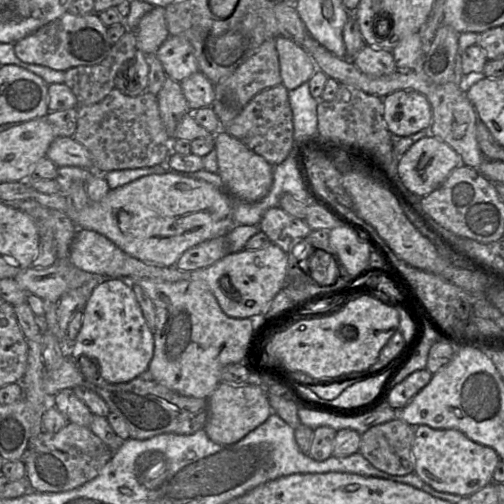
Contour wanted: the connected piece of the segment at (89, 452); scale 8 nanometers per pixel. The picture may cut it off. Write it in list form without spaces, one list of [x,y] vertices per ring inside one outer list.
[[[68,423],[57,433],[43,431],[38,437],[29,439],[29,446],[23,457],[26,478],[32,491],[40,493],[58,493],[73,490],[93,480],[112,459],[113,451],[97,437],[89,427]]]

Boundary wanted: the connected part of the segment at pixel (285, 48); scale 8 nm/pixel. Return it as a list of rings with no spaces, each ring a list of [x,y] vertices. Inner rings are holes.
[[[280,35],[275,40],[282,84],[290,91],[308,82],[317,70],[311,56],[289,38]]]

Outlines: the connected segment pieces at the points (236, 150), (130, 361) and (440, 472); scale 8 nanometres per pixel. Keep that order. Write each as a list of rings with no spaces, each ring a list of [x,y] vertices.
[[[225,130],[214,135],[214,146],[217,152],[218,174],[223,181],[225,191],[230,196],[254,203],[268,194],[273,184],[272,164]]]
[[[107,278],[92,292],[83,310],[82,327],[67,349],[67,355],[77,362],[81,356],[93,359],[99,366],[101,377],[108,383],[126,383],[148,369],[154,354],[154,331],[148,326],[129,280]]]
[[[426,425],[414,428],[412,445],[414,473],[437,491],[470,496],[493,482],[493,472],[500,461],[490,447],[478,444],[456,429],[433,429]]]

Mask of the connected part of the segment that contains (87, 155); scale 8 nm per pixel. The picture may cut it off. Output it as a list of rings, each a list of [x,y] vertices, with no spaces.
[[[58,136],[50,144],[46,157],[58,167],[76,166],[93,169],[91,153],[74,137]]]

